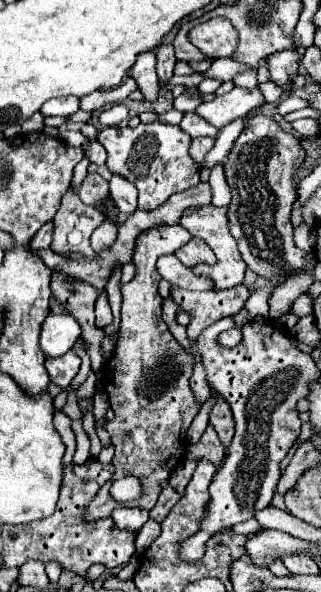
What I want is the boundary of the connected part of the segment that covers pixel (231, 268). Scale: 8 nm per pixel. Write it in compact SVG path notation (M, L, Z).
M207 205L207 207L197 207L197 209L187 209L179 221L191 235L195 237L201 237L211 249L213 253L217 255L217 265L195 265L191 267L195 275L203 275L203 277L209 277L213 283L215 283L215 291L221 291L221 289L231 289L235 285L241 285L243 279L245 279L245 269L247 269L247 263L243 263L243 257L239 255L239 249L237 249L237 243L235 243L235 237L231 235L229 227L227 227L227 207L215 207L215 205Z

